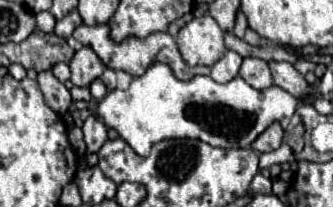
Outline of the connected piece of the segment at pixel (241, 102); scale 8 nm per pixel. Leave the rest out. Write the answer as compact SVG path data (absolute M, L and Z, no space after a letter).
M155 63L143 75L133 77L129 89L109 91L97 103L95 117L109 129L115 129L137 155L147 157L151 145L163 139L183 137L201 139L223 149L249 147L271 123L291 117L301 103L299 97L293 97L277 85L257 91L241 77L219 85L207 75L179 81L169 65Z

